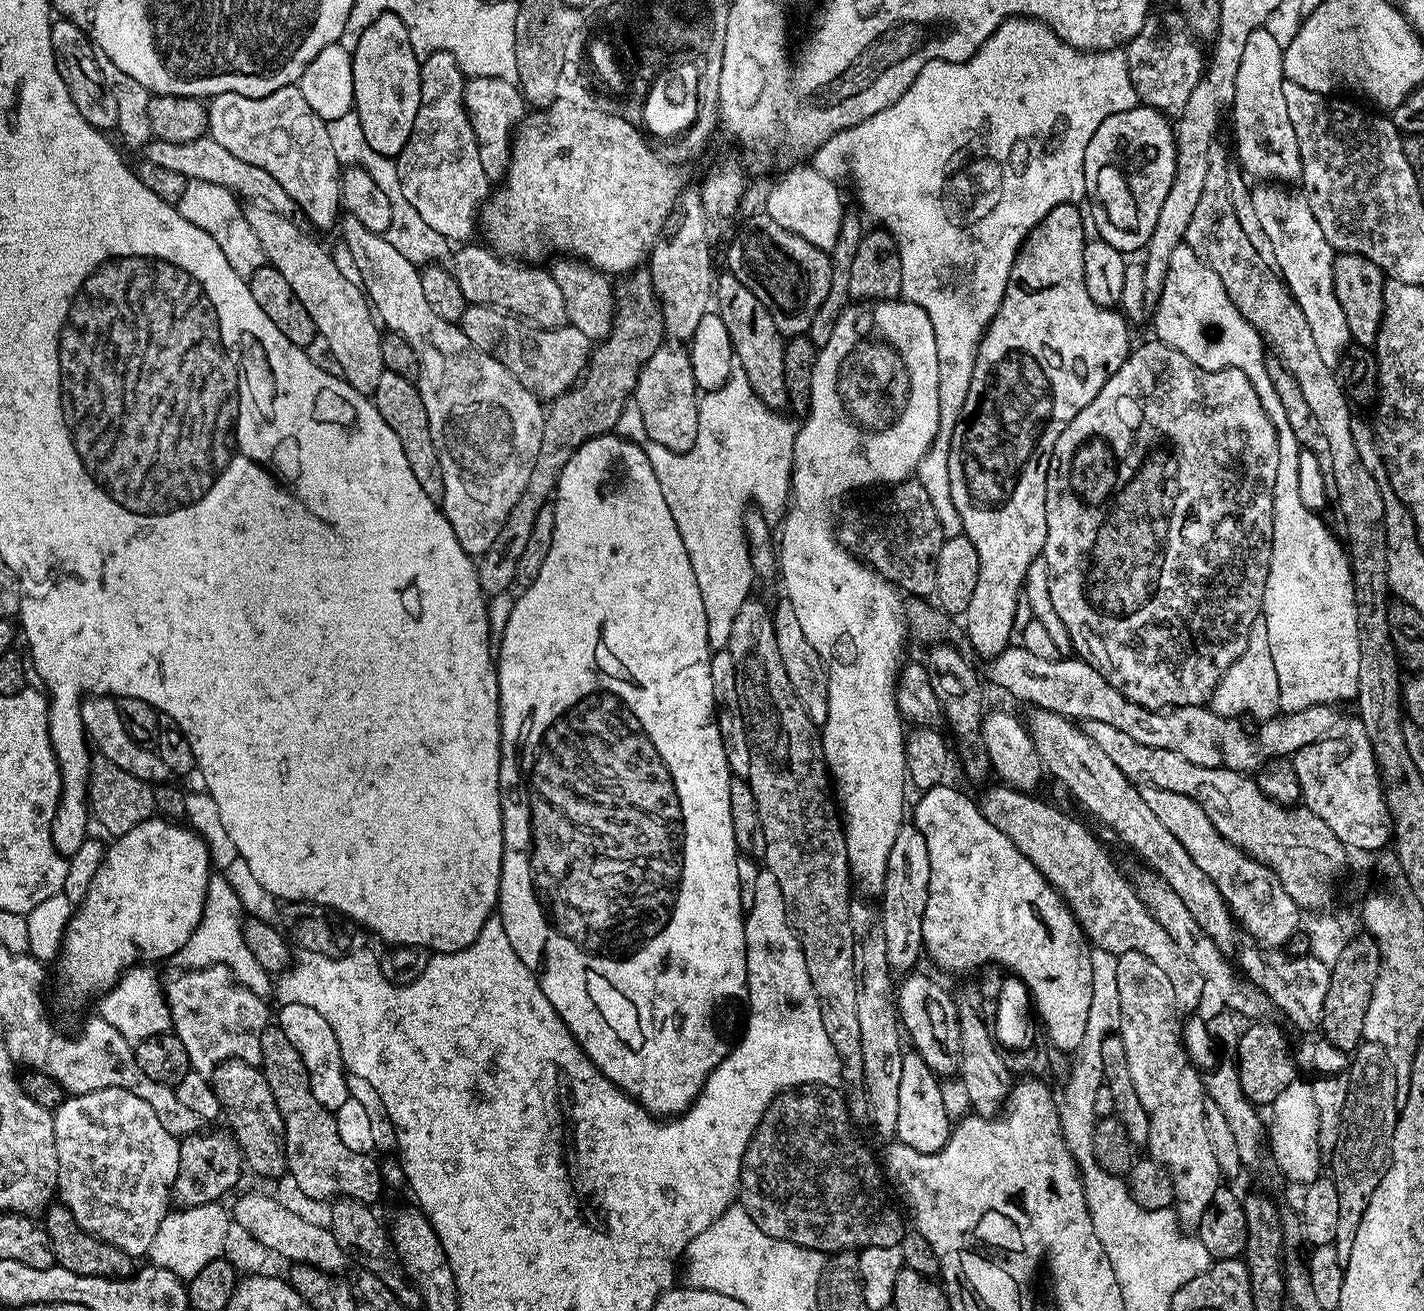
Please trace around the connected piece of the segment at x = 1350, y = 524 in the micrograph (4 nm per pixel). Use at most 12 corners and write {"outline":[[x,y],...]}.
{"outline":[[1210,146],[1184,243],[1318,418],[1354,598],[1387,593],[1384,489],[1353,409],[1277,269],[1238,226],[1230,152]]}

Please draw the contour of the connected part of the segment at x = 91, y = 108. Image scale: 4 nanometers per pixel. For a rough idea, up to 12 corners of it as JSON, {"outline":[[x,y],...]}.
{"outline":[[52,21],[58,74],[82,118],[115,129],[118,105],[97,49],[74,21]]}

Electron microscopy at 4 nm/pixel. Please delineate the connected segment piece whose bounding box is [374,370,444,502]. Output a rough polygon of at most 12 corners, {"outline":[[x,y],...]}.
{"outline":[[385,370],[374,403],[406,462],[443,501],[430,418],[413,381]]}

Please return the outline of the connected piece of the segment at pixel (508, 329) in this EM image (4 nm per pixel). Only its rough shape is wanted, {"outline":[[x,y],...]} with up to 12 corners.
{"outline":[[489,304],[458,323],[541,402],[576,385],[594,347]]}

